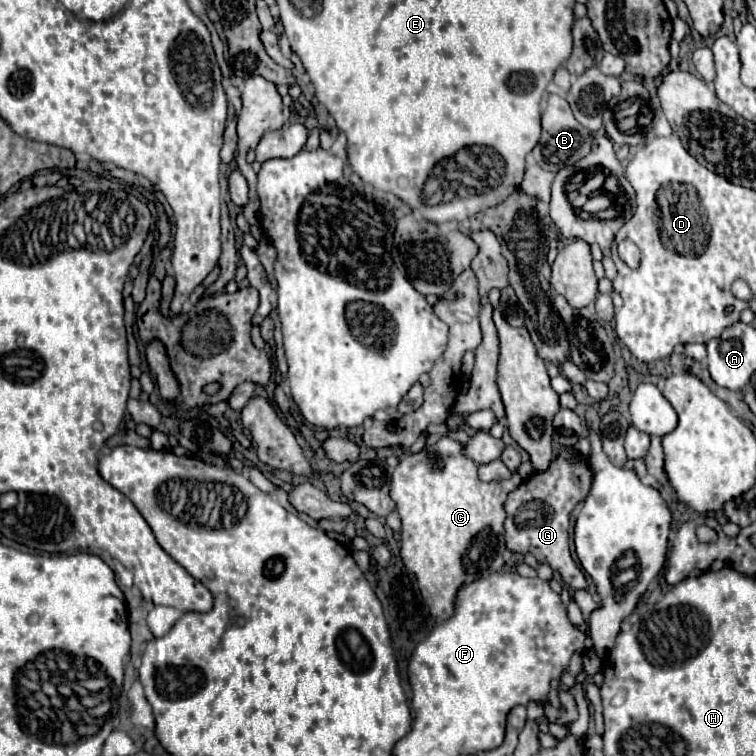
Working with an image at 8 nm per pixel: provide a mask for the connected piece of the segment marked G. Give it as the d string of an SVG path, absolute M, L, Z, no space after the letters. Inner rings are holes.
M564 447L558 457L550 463L550 469L542 473L532 473L528 479L520 483L518 489L514 489L504 509L508 513L506 517L506 547L514 553L526 555L532 553L540 563L550 565L556 573L560 573L562 583L572 589L586 589L586 579L580 569L576 569L576 563L570 557L568 549L568 519L570 511L588 497L592 487L592 469L588 461L574 451L572 447Z

